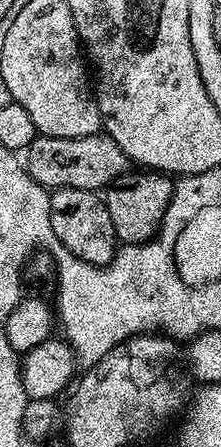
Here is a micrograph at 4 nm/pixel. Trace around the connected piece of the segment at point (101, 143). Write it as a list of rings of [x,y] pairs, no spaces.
[[[102,132],[73,139],[39,135],[25,151],[25,168],[31,180],[48,191],[65,187],[103,191],[111,182],[128,172],[129,162],[125,151],[121,151],[115,140]]]

